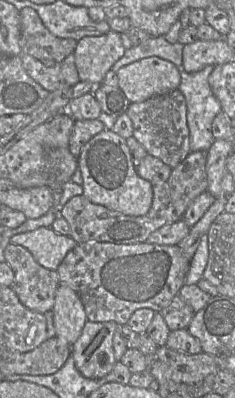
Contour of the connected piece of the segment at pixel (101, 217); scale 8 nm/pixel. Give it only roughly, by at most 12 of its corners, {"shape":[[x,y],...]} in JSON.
{"shape":[[168,182],[143,216],[72,197],[61,209],[77,245],[137,244],[180,219]]}

